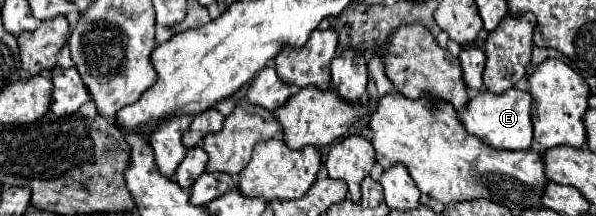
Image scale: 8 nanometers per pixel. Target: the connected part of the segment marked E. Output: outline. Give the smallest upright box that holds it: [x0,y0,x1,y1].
[460,88,532,150]

